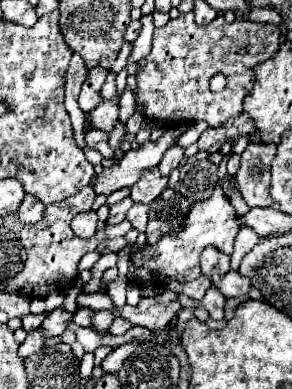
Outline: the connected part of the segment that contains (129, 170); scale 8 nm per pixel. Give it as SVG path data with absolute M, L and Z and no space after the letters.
M176 126L176 128L168 128L164 132L164 136L158 142L146 142L140 148L132 148L124 154L122 160L118 160L114 166L104 168L102 174L96 176L96 184L94 184L94 192L96 194L112 194L114 190L120 190L124 186L132 186L134 182L138 182L140 174L146 168L158 166L162 160L162 154L176 144L178 136L186 130L188 126Z

